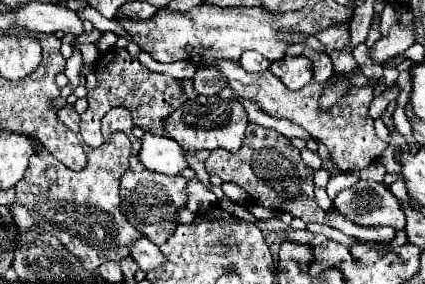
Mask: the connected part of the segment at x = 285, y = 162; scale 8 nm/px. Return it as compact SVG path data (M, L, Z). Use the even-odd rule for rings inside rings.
M248 124L246 138L240 148L240 152L224 152L214 150L210 158L206 160L208 174L220 176L224 182L234 182L240 188L244 188L250 198L258 206L276 208L280 212L290 212L292 216L308 222L320 222L324 224L326 210L322 210L314 200L312 190L312 168L308 168L302 158L300 150L290 144L288 138L278 134L274 128L264 128L258 124Z

